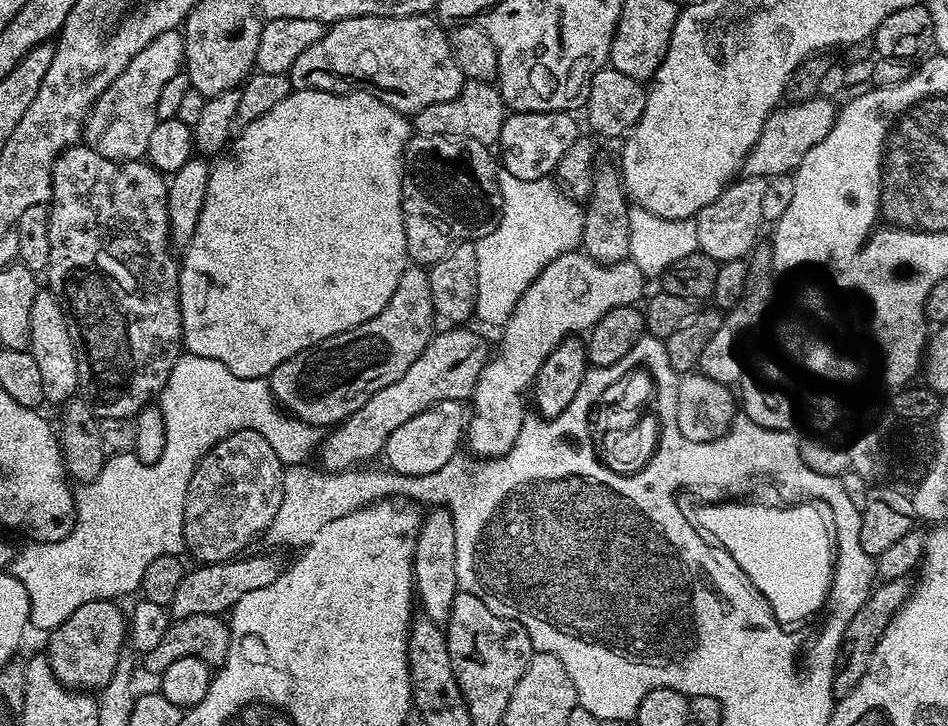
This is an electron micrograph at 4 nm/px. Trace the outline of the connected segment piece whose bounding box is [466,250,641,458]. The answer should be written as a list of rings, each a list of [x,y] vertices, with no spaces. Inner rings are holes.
[[[573,250],[554,258],[534,278],[532,285],[522,294],[522,298],[514,306],[510,318],[502,326],[504,332],[500,336],[500,349],[495,349],[494,355],[480,372],[476,379],[476,389],[470,397],[471,415],[466,420],[466,444],[473,453],[480,458],[493,458],[505,455],[514,445],[518,434],[522,430],[526,413],[524,413],[524,396],[529,395],[530,389],[536,382],[536,375],[542,362],[558,345],[577,334],[587,333],[610,310],[619,308],[622,301],[635,301],[636,291],[641,281],[635,271],[620,272],[620,264],[602,264],[593,256],[580,250]]]

